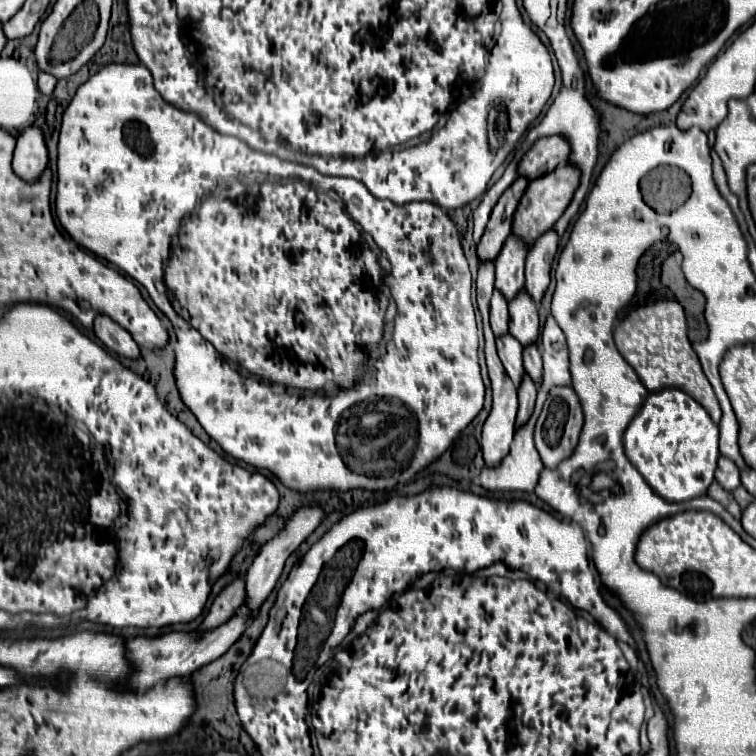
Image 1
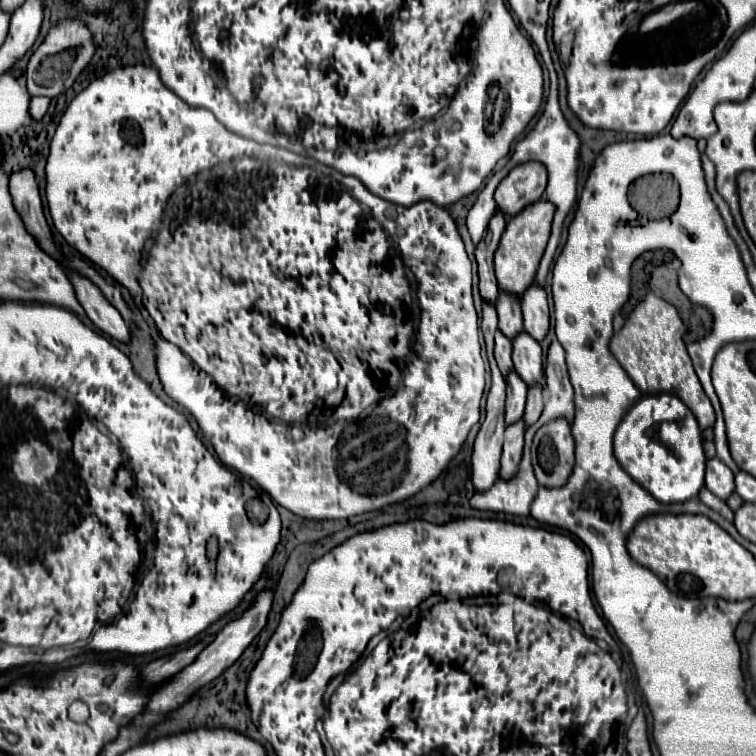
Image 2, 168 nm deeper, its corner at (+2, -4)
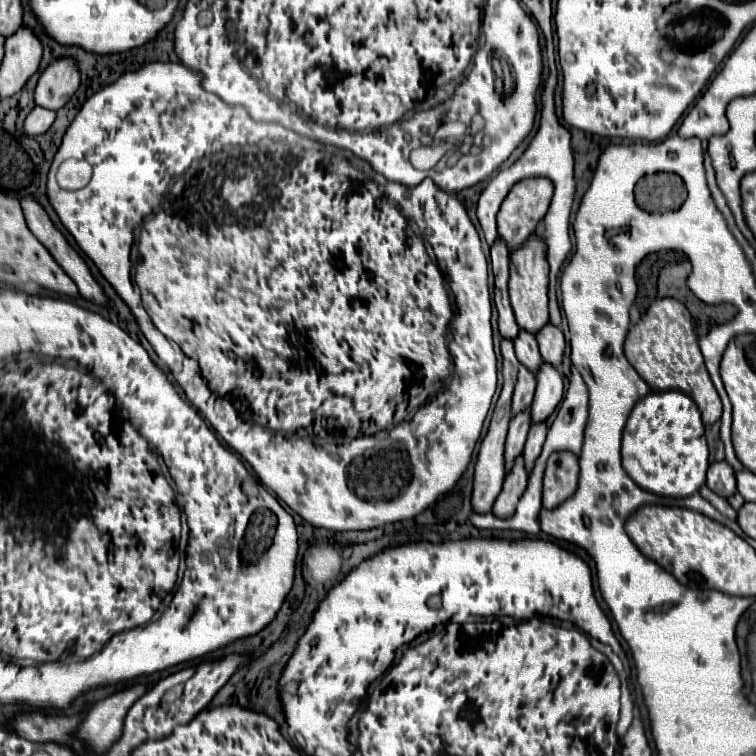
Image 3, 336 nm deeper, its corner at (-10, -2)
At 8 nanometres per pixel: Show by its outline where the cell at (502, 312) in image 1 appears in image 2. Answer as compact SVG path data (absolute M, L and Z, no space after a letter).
M496 331L496 347L494 347L494 357L496 357L496 363L504 375L504 379L508 379L508 373L514 369L512 365L512 343L500 333Z

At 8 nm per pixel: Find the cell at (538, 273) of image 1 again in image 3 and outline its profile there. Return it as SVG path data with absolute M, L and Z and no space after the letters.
M546 323L536 333L536 341L540 345L542 359L548 361L548 363L552 363L554 367L558 367L562 363L562 355L564 355L564 347L566 347L562 329L556 327L556 325L552 325L552 323Z

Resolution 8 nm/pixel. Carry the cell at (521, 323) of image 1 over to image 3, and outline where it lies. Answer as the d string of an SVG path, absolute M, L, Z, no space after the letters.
M542 361L540 371L536 373L536 393L532 401L532 423L546 421L556 405L562 401L564 395L564 381L556 367Z

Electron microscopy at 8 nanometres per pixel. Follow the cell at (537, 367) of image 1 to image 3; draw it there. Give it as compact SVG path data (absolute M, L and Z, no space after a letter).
M540 421L540 423L532 423L530 427L530 433L528 433L528 441L524 445L524 459L526 459L526 469L530 471L536 457L540 455L540 449L544 445L544 439L546 439L546 421Z

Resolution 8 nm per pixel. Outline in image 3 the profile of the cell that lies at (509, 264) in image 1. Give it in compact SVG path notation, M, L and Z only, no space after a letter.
M520 329L520 333L514 339L514 349L516 349L518 361L522 361L532 373L536 373L542 363L542 355L538 351L536 337L532 333L528 333L526 329Z

